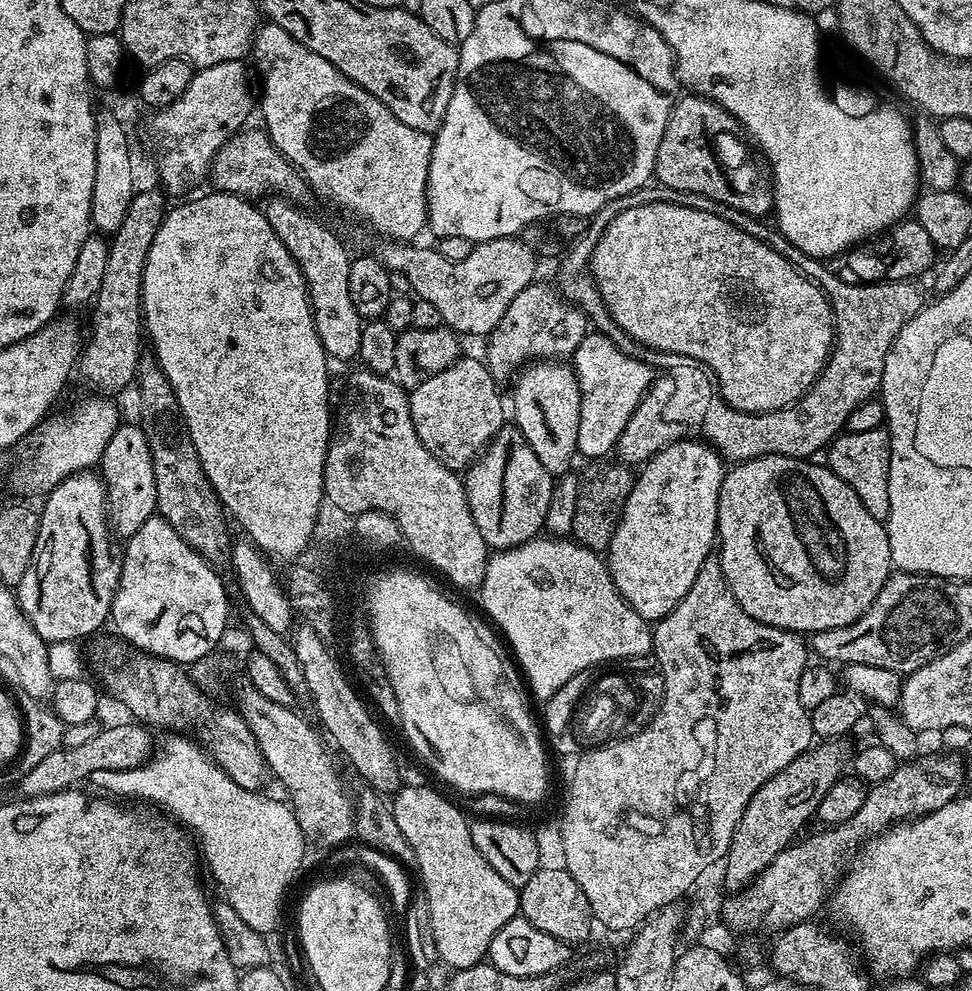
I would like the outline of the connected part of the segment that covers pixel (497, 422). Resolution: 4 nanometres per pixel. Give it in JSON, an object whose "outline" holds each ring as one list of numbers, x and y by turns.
{"outline":[[461,358,446,366,442,374,434,374,434,378,426,378,422,386,411,389,410,418,422,446,457,474,471,468,492,439,501,435,504,416,506,420,506,400,496,388,499,388,498,382,483,359]]}

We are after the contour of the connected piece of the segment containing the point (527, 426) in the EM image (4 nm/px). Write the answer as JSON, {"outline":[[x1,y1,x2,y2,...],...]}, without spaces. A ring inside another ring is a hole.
{"outline":[[536,362,529,363,515,377,512,388,512,400,510,396,510,416,516,419,520,427,519,435,524,435,523,443,534,454,538,454,538,462,546,466,546,470,553,478,567,476,573,471,572,459,578,456,578,422,580,421,580,391,576,381,576,373,564,362]]}

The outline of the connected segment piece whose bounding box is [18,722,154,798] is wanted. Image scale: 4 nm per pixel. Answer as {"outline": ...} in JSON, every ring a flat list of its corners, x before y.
{"outline":[[139,722,132,724,116,724,113,728,101,727,96,737,84,741,82,746,73,749,60,747,49,754,44,761,38,762,32,770,18,781,19,795,27,798,30,796,45,796,55,792,67,792,75,789,79,780,87,781,98,770,130,770,139,764,146,764,154,755,152,736,147,727]]}

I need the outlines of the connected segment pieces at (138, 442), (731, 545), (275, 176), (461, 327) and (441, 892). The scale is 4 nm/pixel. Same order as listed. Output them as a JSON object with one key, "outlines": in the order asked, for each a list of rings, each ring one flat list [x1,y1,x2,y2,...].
{"outlines":[[[124,422,112,432,110,442,106,442,106,450,100,459,98,472,106,489,106,516,110,524,112,520,111,531,116,531,117,537,132,536,138,530,138,526,142,526,142,522,157,515,154,462,150,458,146,434,139,423]],[[759,456,753,460,741,460,735,466,729,467,724,474,724,481,720,487,720,501,718,502,718,518,716,519,716,535,718,537,718,559,722,566,724,581,734,594,734,598,746,610,750,618,775,628,785,628,787,632,797,634,815,634,822,630,834,630,842,626,850,626,864,611,872,605,874,598,882,590,888,577,894,571,892,555,890,554,890,538,887,527,858,502,858,494,838,478,831,468,812,465,806,458,799,456]],[[241,130,232,139,227,140,218,150,214,161,215,187,222,192,232,192,245,198,267,197,269,194,279,194,293,202,300,202,306,193,306,181,292,163,273,146,267,132,257,130,248,132]],[[499,236,496,240,477,243,473,247,472,253,462,261,450,261,432,246,415,248,416,246,412,242,384,242,384,245,378,249,378,255,389,272,406,274,412,292,419,299,433,304,440,312,441,321,464,338,467,336,487,337,488,333,493,332,498,326,502,314,506,314,510,302,514,302,514,298,518,298,518,294,522,294,522,290,526,290,526,286,537,279,538,257,524,245,523,239,520,238]],[[404,786,395,793,391,805,394,822,398,822,402,834,406,834,406,842,414,846,416,868,424,883,422,894,428,899,430,926,439,963,449,964,449,969,452,970,473,968,487,957,494,934,498,934,498,930,502,930,506,922,518,915,519,891,513,884,506,882,506,878,502,878,502,874,498,874,498,870,494,870,494,866,490,866,490,862,486,862,482,854,478,854,472,841,469,817,464,817,442,793,435,792,432,788]]]}

